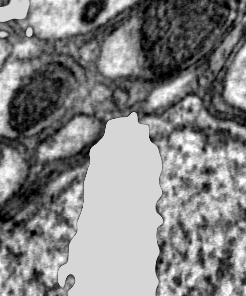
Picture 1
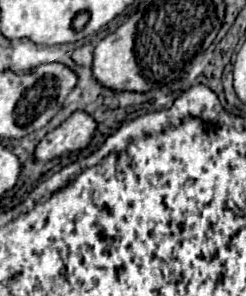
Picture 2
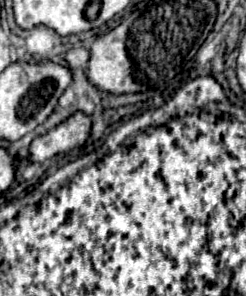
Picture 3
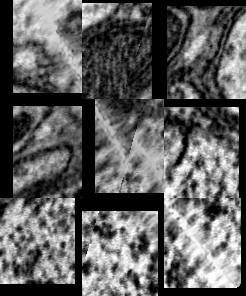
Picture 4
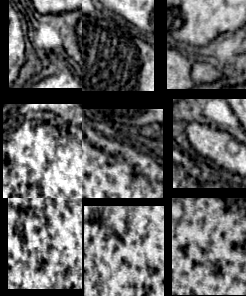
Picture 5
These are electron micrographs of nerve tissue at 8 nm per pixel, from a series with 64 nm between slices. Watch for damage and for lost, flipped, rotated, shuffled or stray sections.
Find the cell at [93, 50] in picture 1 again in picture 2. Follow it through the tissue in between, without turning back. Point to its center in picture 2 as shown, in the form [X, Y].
[84, 56]

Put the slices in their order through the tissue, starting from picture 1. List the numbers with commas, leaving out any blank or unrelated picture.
1, 2, 3, 4, 5

